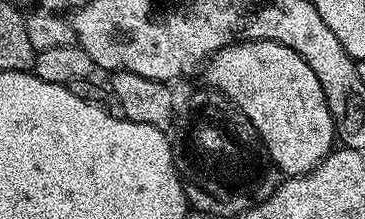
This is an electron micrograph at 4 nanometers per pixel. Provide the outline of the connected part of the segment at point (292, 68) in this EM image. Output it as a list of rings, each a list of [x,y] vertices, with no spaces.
[[[238,40],[234,44],[228,44],[222,50],[218,50],[203,65],[204,80],[209,89],[221,92],[227,100],[234,102],[236,107],[242,110],[242,114],[246,114],[246,118],[252,123],[255,135],[258,137],[259,143],[262,145],[267,159],[271,161],[275,167],[284,173],[285,177],[304,176],[307,172],[311,172],[327,157],[329,152],[333,151],[334,145],[337,143],[336,127],[332,121],[330,114],[330,106],[326,106],[326,94],[322,94],[322,86],[318,83],[318,77],[314,75],[314,70],[310,70],[310,66],[306,66],[306,62],[298,54],[294,54],[292,48],[282,46],[278,42],[270,42],[269,40]]]

